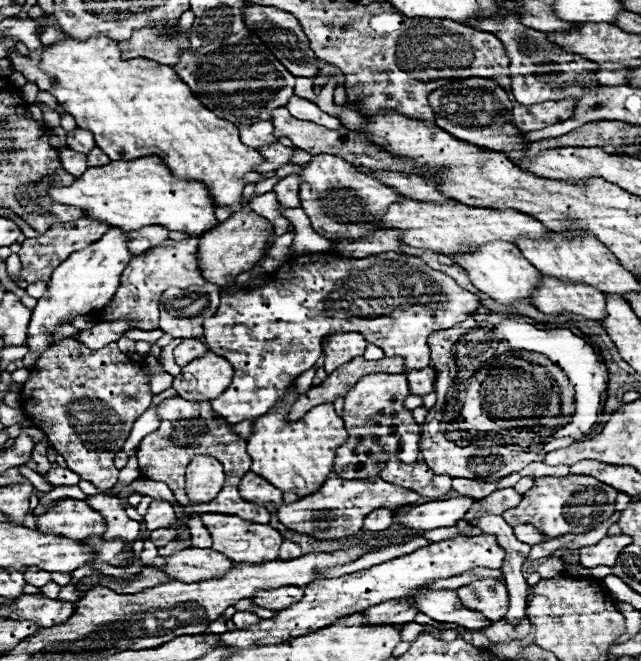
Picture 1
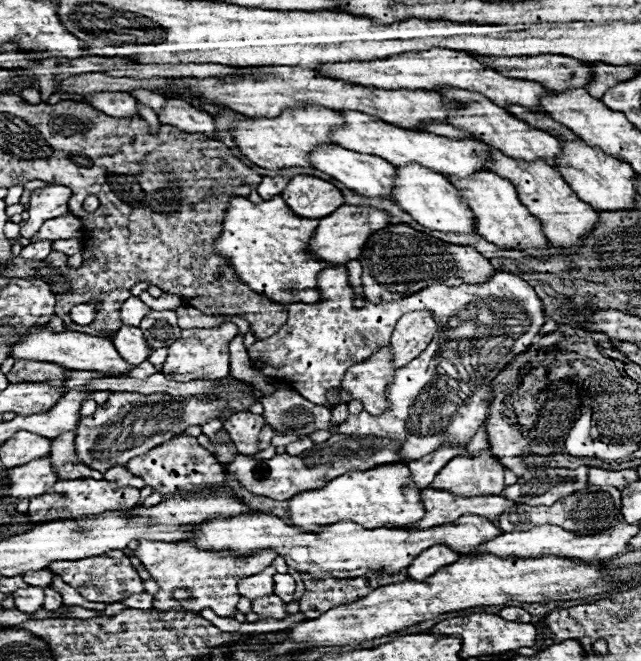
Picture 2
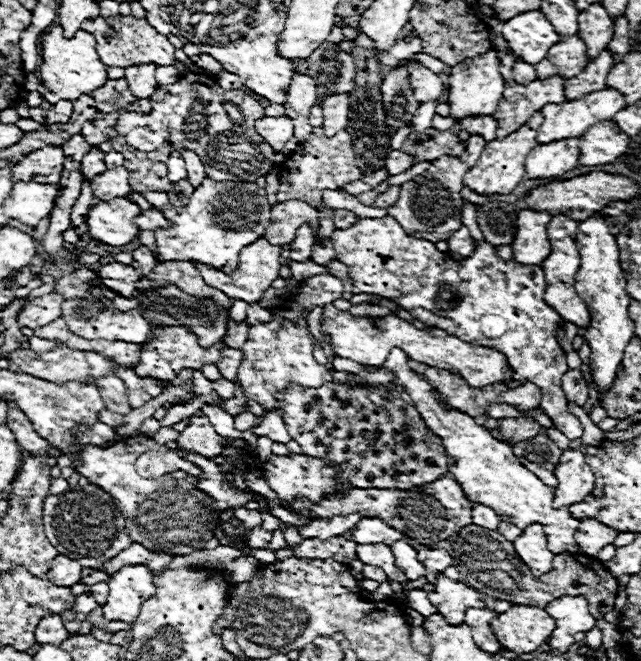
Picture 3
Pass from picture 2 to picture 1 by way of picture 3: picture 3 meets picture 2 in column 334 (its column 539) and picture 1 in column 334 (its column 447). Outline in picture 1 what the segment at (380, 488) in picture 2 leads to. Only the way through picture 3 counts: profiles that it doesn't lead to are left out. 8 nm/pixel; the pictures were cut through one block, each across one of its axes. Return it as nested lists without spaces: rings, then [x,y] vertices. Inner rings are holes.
[[[290,386],[264,416],[254,420],[254,428],[248,438],[248,454],[252,458],[252,472],[260,474],[284,492],[292,490],[298,496],[308,496],[316,492],[332,474],[332,460],[336,456],[336,448],[346,442],[348,432],[332,404],[316,406],[308,410],[308,414],[304,414],[300,420],[290,422],[288,414],[292,402],[296,402],[298,396],[300,394],[296,392],[296,388]]]

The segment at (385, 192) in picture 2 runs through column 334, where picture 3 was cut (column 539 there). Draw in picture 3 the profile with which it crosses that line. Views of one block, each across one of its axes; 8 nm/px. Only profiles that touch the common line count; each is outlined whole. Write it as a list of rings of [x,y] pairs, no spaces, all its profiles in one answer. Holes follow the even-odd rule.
[[[578,138],[536,146],[526,158],[526,178],[552,178],[578,166]]]

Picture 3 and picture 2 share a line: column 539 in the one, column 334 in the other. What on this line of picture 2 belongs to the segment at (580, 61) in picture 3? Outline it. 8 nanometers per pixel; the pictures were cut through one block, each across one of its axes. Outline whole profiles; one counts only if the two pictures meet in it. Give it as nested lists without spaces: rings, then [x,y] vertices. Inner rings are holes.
[[[432,48],[424,52],[408,52],[384,60],[370,60],[370,62],[334,62],[318,66],[320,72],[326,72],[330,78],[344,80],[350,84],[360,86],[374,86],[384,90],[436,90],[436,88],[458,88],[468,92],[480,92],[500,108],[508,108],[512,104],[520,104],[526,108],[540,110],[540,98],[548,94],[548,88],[540,86],[538,82],[520,82],[516,78],[504,78],[504,74],[496,74],[496,70],[488,70],[488,66],[476,62],[466,52],[446,50],[446,48]]]

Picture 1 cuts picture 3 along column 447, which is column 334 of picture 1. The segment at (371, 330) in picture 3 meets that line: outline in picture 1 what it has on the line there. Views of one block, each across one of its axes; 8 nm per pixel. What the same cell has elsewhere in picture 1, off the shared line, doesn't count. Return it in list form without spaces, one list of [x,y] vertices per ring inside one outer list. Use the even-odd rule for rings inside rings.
[[[336,332],[328,334],[322,340],[322,350],[326,354],[324,370],[330,374],[336,370],[336,366],[344,366],[344,362],[350,362],[352,358],[358,358],[364,354],[366,340],[358,332]]]

